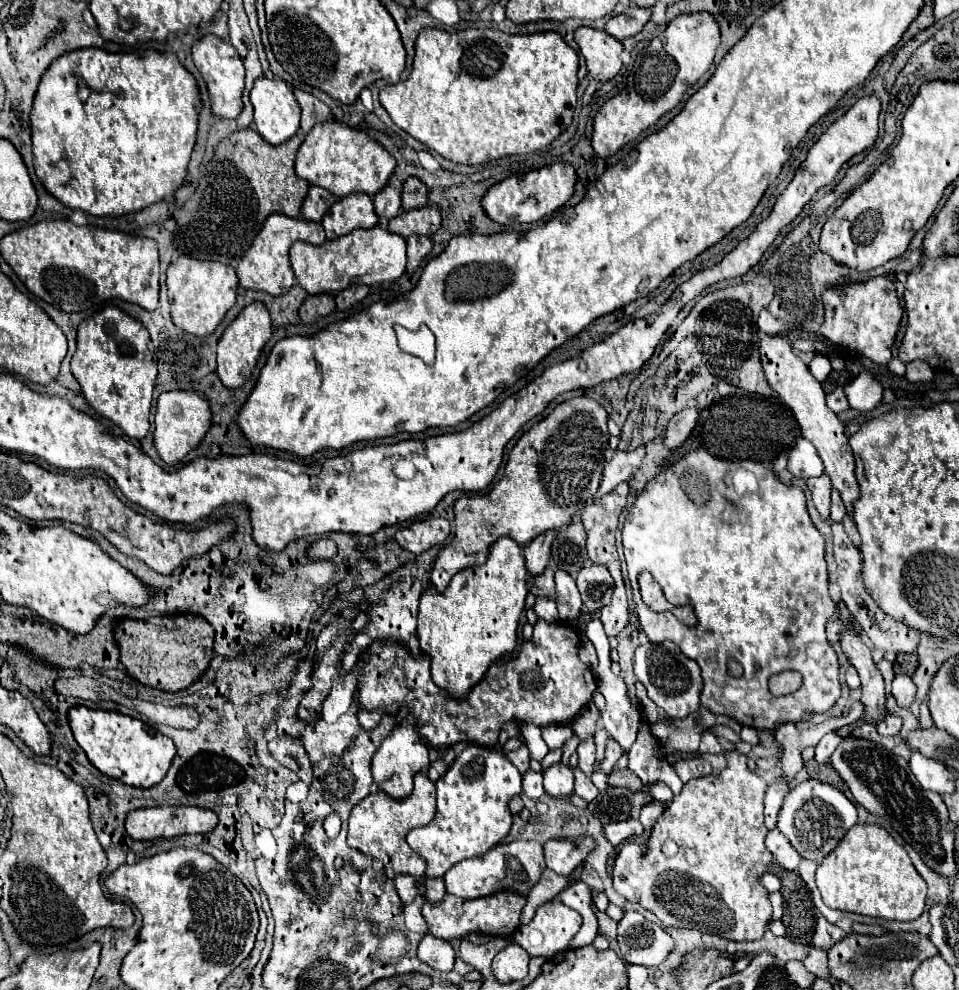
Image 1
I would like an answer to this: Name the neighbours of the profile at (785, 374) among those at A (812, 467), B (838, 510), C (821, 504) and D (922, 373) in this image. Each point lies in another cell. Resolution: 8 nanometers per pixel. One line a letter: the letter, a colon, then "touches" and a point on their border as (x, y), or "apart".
A: touches (816, 451)
B: touches (841, 498)
C: touches (829, 479)
D: apart

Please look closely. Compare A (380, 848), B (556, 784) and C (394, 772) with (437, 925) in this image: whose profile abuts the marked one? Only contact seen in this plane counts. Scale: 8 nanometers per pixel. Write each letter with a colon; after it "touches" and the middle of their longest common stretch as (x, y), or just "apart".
A: apart
B: apart
C: apart

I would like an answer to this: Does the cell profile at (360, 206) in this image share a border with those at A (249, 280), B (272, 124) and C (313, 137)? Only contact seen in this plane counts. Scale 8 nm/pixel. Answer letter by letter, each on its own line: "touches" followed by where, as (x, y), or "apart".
A: touches (324, 230)
B: apart
C: touches (356, 192)

